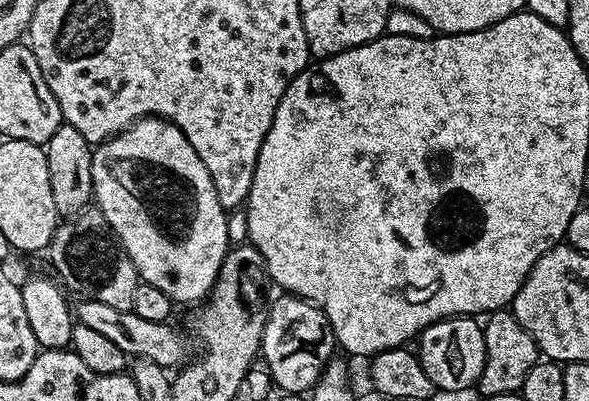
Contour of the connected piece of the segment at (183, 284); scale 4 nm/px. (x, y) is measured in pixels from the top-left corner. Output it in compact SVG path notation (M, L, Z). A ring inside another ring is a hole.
M144 116L132 126L127 126L121 134L99 143L92 152L92 196L95 209L106 216L143 281L166 292L166 296L170 296L176 304L196 304L207 299L222 268L222 260L230 249L229 215L218 200L218 192L214 188L214 180L210 180L210 172L206 172L206 164L202 164L190 140L186 140L174 123L166 118Z

